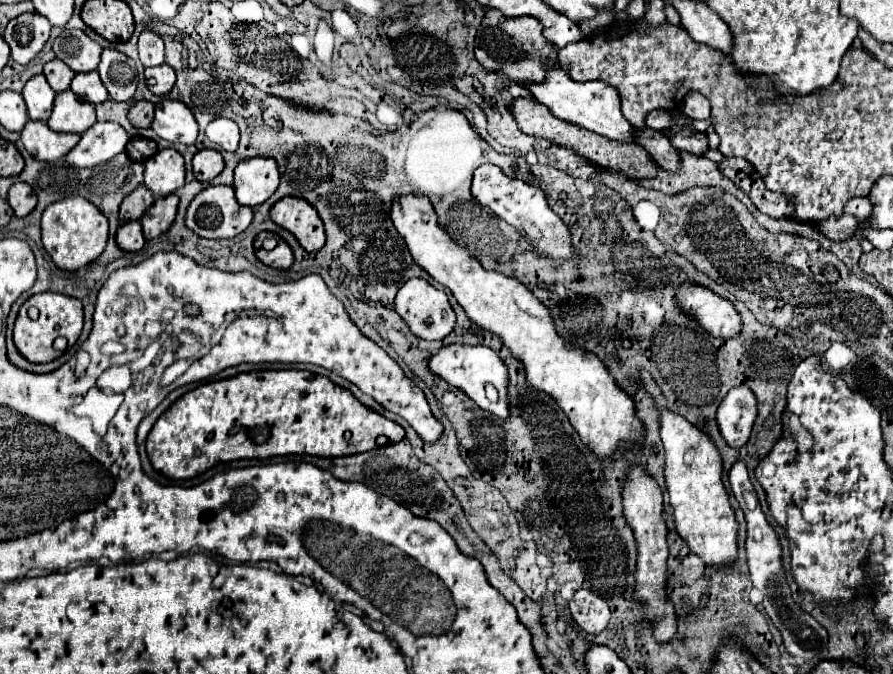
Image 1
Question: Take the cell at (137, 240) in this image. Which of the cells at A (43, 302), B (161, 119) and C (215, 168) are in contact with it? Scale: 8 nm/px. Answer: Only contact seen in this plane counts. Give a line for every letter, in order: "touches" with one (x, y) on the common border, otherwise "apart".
A: apart
B: apart
C: apart

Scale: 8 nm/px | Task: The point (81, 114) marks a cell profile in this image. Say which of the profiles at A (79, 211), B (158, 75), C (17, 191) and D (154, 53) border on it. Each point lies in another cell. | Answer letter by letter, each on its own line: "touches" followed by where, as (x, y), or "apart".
A: apart
B: apart
C: apart
D: apart

